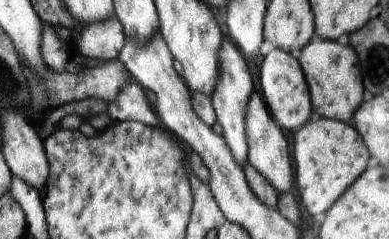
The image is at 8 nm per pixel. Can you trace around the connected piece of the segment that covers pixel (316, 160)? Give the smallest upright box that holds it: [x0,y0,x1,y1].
[294,113,369,216]

